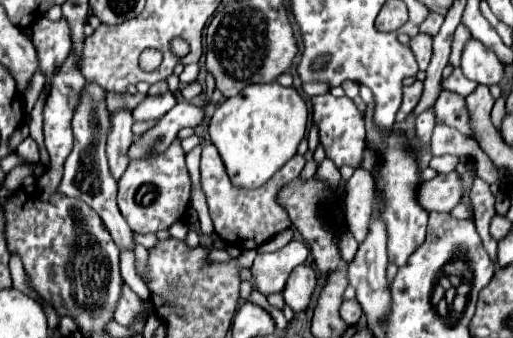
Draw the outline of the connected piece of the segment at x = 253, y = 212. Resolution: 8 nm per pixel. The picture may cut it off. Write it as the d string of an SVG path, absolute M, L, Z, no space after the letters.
M212 143L204 145L202 159L200 159L202 191L208 199L208 209L210 209L210 217L214 223L214 231L220 235L220 239L224 237L222 241L226 241L228 245L238 247L238 249L256 249L264 241L274 237L276 233L288 229L292 225L292 221L290 221L286 209L278 203L278 193L282 187L286 187L290 181L294 181L300 175L304 163L306 161L302 155L294 155L278 171L278 175L274 175L262 187L258 187L254 191L234 191L234 187L230 187L230 179L226 175L226 169L222 167L222 159L220 159L216 147Z

